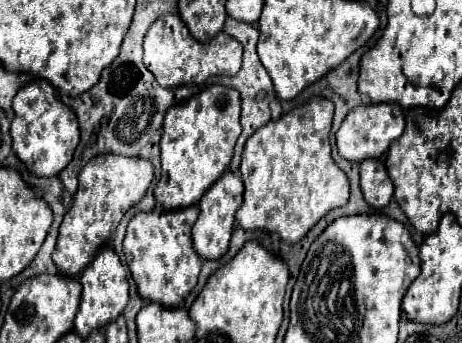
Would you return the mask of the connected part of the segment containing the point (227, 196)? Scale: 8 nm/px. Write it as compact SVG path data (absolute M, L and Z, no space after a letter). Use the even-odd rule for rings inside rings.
M225 172L201 198L199 202L199 218L193 226L193 246L201 258L217 260L229 248L229 238L235 228L235 212L243 202L243 182L233 172Z

